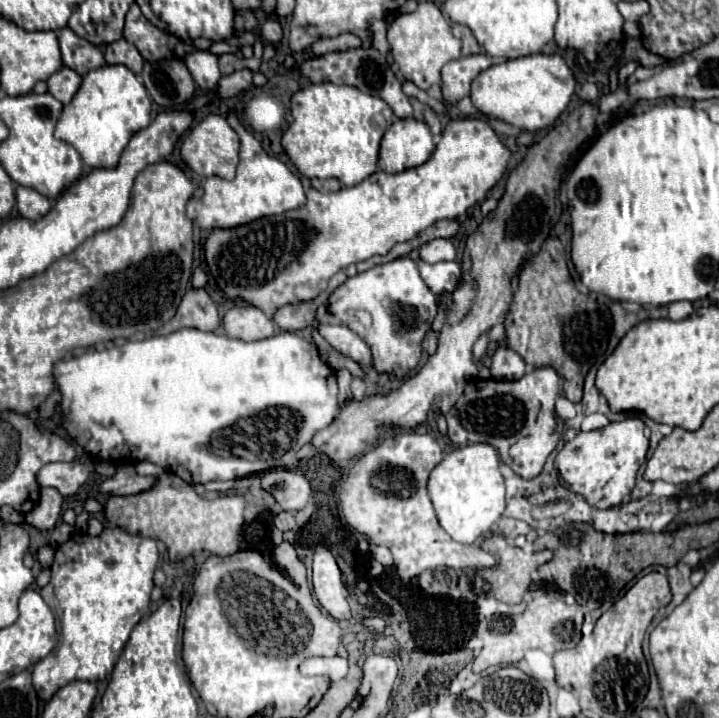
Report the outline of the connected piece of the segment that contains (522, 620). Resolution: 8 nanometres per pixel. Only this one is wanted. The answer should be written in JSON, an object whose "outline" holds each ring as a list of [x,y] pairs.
{"outline":[[[536,598],[528,604],[528,608],[518,616],[492,616],[482,618],[478,622],[476,634],[482,638],[484,648],[480,652],[480,658],[474,660],[474,672],[480,674],[482,670],[490,666],[506,666],[506,664],[518,664],[524,654],[532,648],[540,648],[548,654],[554,654],[564,648],[572,648],[580,640],[580,628],[582,628],[582,606],[568,606],[562,600],[548,600],[548,598]]]}

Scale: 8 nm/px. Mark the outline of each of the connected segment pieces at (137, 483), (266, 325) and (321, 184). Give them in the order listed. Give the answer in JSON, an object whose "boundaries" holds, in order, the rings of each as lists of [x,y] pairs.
{"boundaries":[[[[120,466],[118,472],[100,484],[100,492],[104,494],[138,494],[148,490],[156,482],[154,476],[140,476],[134,466]]],[[[232,308],[224,316],[224,332],[230,338],[238,338],[244,342],[256,342],[274,336],[274,322],[266,318],[260,308]]],[[[314,178],[314,180],[312,180],[312,186],[314,186],[318,192],[336,192],[336,190],[342,188],[342,184],[340,184],[336,178],[330,178],[330,180]]]]}

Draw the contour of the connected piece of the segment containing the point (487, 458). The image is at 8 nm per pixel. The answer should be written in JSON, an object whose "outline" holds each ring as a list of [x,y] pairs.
{"outline":[[[468,444],[464,448],[452,450],[440,462],[440,466],[436,466],[432,470],[430,480],[428,480],[428,494],[430,494],[430,500],[434,504],[440,526],[456,542],[472,544],[476,538],[488,534],[494,528],[494,524],[500,520],[500,516],[504,514],[504,508],[506,508],[506,500],[504,500],[506,488],[504,488],[504,476],[500,472],[500,454],[498,454],[498,450],[490,444]]]}

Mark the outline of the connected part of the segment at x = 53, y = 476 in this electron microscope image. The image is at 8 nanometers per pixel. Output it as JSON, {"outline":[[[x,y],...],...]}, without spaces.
{"outline":[[[52,462],[40,468],[36,480],[40,486],[56,488],[62,496],[72,496],[86,482],[86,478],[94,472],[94,464],[74,462]]]}

